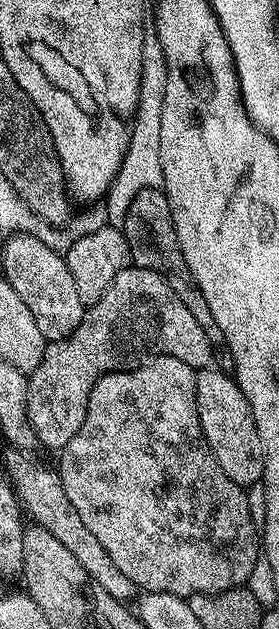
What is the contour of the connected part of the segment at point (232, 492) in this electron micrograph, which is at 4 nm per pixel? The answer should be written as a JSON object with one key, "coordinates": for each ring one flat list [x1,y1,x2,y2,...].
{"coordinates":[[155,357,128,373,105,373,98,380,90,393,90,402,84,415,84,423,76,435,61,450,56,466,58,478,62,481,64,495,68,495,68,503,76,507,76,515,80,515,84,527,92,531,92,536,100,543,112,561,139,590,147,593,167,593,173,597,189,599,192,597,207,597,213,593,224,593,247,584,249,576,260,561,260,537,256,532,256,518,250,514,250,504,246,498,247,490,243,486,232,483,224,471,216,463,212,451,206,446,202,437,200,419,196,411,196,379,195,369,188,363,180,363,180,359,171,357]]}

